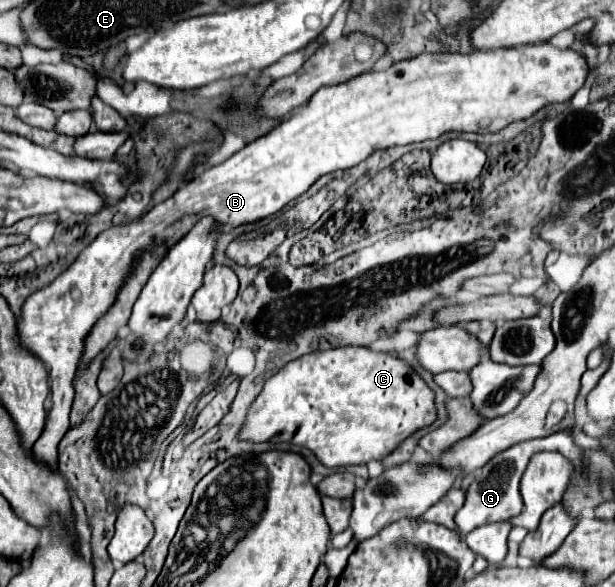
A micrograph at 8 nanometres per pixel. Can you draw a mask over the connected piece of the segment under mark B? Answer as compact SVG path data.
M539 43L539 45L529 45L529 47L525 47L525 49L493 49L493 51L473 51L473 53L467 53L467 55L461 55L461 53L423 53L423 55L417 55L417 57L413 57L413 59L407 59L407 61L399 61L399 63L393 63L389 69L385 69L385 71L373 71L373 73L363 73L363 75L359 75L359 77L353 77L353 79L349 79L349 81L345 81L345 83L339 83L339 85L331 85L331 87L321 87L303 107L299 107L295 113L293 113L293 117L291 119L285 119L283 123L279 123L275 129L271 129L267 135L263 135L263 137L259 137L259 139L255 139L255 141L251 141L251 143L247 143L241 151L237 151L233 157L229 157L227 161L223 161L223 163L219 163L219 165L215 165L215 167L209 167L209 169L205 169L201 175L197 175L195 179L191 179L189 183L185 183L181 189L177 189L167 201L163 201L163 203L159 203L159 205L155 205L147 215L143 215L143 217L139 217L137 221L133 221L131 225L127 225L127 227L111 227L111 229L107 229L107 231L103 231L103 233L99 233L97 235L97 239L85 249L85 251L81 251L81 255L75 259L75 263L65 271L65 273L61 273L53 283L49 283L49 285L45 285L43 289L39 289L39 291L35 291L33 295L29 295L27 299L25 299L25 303L23 303L23 307L21 307L21 315L17 317L17 341L29 351L29 353L33 353L33 355L37 355L37 359L41 359L45 365L47 365L47 369L49 369L49 377L51 377L51 401L53 401L53 405L51 405L51 411L49 411L49 417L47 417L47 425L45 425L45 431L43 431L43 435L35 441L35 445L33 445L33 457L39 461L39 463L43 463L45 467L49 467L49 469L57 469L57 457L59 457L59 453L57 453L57 445L59 445L59 441L63 439L65 433L67 433L67 429L69 429L69 411L71 411L71 403L73 403L73 397L75 397L75 389L73 389L73 377L75 377L75 373L77 373L77 365L79 365L79 359L81 359L81 351L83 351L83 339L85 339L85 335L91 331L91 327L93 327L93 323L105 313L105 309L109 309L111 305L113 305L113 301L115 301L115 293L119 291L119 285L125 281L125 273L129 273L129 265L131 265L131 261L133 261L133 255L137 253L137 251L141 251L145 245L149 247L151 243L163 243L165 241L165 245L167 247L173 247L185 233L189 233L189 229L201 219L201 217L205 217L205 215L211 215L211 217L217 217L217 221L223 225L223 229L225 231L229 231L229 229L233 229L233 227L237 227L237 225L241 225L241 223L253 223L253 221L259 221L259 219L263 219L263 217L269 217L269 215L273 215L273 213L277 213L277 211L281 211L289 201L293 201L295 197L299 197L299 195L303 195L321 175L327 175L327 173L333 173L333 171L339 171L339 169L349 169L349 167L355 167L359 161L363 161L363 159L367 159L373 151L377 151L377 149L389 149L389 147L395 147L395 145L409 145L409 143L415 143L415 141L425 141L425 139L437 139L439 135L443 135L445 131L473 131L473 133L495 133L495 131L499 131L499 129L503 129L505 125L509 125L509 123L513 123L513 121L517 121L517 119L527 119L527 117L531 117L537 109L541 109L541 107L545 107L545 105L551 105L551 103L563 103L563 101L569 101L581 87L583 87L583 83L585 83L585 77L587 77L587 73L589 73L589 69L587 69L587 63L585 63L585 59L579 55L579 53L575 53L573 49L557 49L557 47L553 47L553 45L549 45L549 43Z

